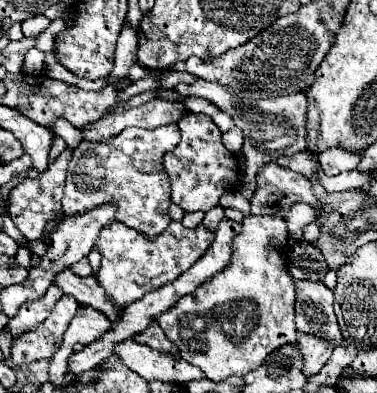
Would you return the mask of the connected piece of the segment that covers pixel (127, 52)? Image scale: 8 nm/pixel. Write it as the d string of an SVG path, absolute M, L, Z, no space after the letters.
M124 24L116 46L116 60L114 60L116 64L112 74L108 76L110 84L114 84L120 78L120 74L126 74L128 68L136 62L136 50L138 50L138 30L132 28L130 24Z

